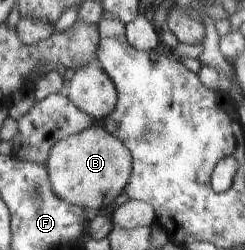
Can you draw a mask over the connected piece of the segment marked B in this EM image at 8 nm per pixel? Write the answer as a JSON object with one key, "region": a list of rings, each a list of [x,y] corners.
{"region":[[[95,122],[86,131],[56,142],[44,165],[53,192],[60,199],[99,212],[125,191],[131,176],[132,156],[123,141],[110,135],[102,122]]]}

